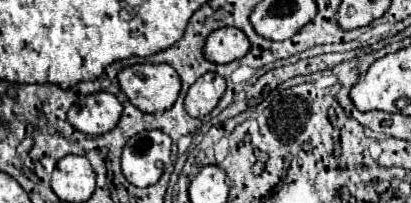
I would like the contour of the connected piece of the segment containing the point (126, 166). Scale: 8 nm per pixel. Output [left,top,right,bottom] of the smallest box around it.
[122,131,172,187]

